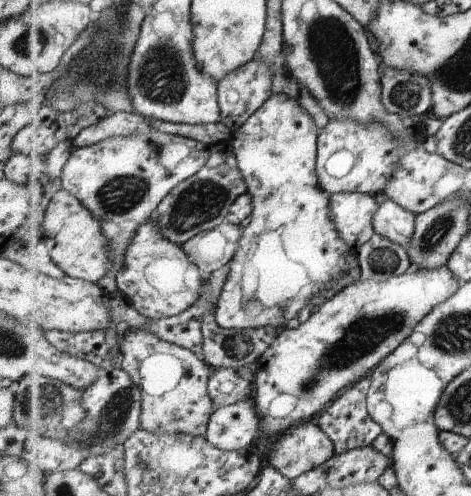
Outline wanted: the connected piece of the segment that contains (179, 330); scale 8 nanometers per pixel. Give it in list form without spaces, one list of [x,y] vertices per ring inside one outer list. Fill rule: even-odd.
[[[229,265],[224,266],[221,270],[210,275],[208,277],[209,288],[207,288],[207,290],[202,293],[200,299],[185,312],[174,317],[167,317],[154,321],[152,320],[150,322],[147,321],[144,327],[140,329],[144,329],[145,332],[153,332],[153,334],[157,334],[161,340],[167,340],[171,342],[171,344],[179,344],[179,346],[183,346],[189,350],[194,350],[199,355],[199,358],[203,358],[202,350],[200,348],[204,337],[201,328],[201,318],[203,318],[207,312],[215,309],[217,300],[219,300],[221,292],[223,292],[223,288],[227,282],[227,274],[229,274]]]

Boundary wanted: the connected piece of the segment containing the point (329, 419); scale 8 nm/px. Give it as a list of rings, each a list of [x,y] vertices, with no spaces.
[[[370,374],[337,396],[331,406],[321,412],[318,425],[335,442],[335,456],[344,455],[356,448],[372,446],[373,442],[379,438],[379,435],[384,433],[384,429],[381,428],[380,424],[377,424],[376,420],[373,420],[368,410],[368,394],[371,387],[372,376]]]

